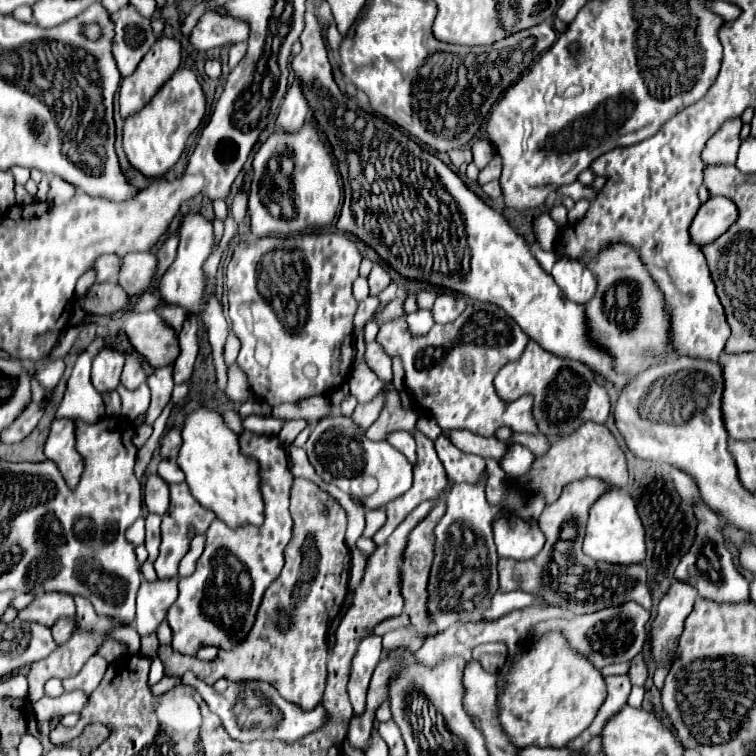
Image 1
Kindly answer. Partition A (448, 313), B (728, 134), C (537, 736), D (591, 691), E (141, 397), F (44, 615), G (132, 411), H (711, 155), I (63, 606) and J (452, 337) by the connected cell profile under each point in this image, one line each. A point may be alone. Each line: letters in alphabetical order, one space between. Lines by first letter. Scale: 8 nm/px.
A
B H
C D
E G
F I
J

